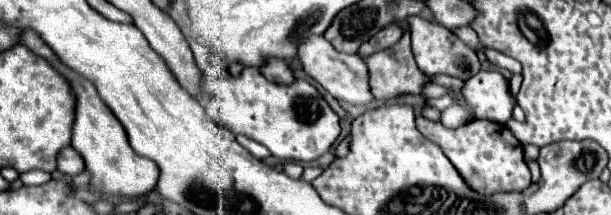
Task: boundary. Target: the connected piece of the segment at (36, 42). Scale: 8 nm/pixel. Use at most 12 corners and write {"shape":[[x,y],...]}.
{"shape":[[34,30],[20,44],[52,62],[76,94],[72,146],[104,194],[144,196],[158,166],[86,78],[62,66]]}

